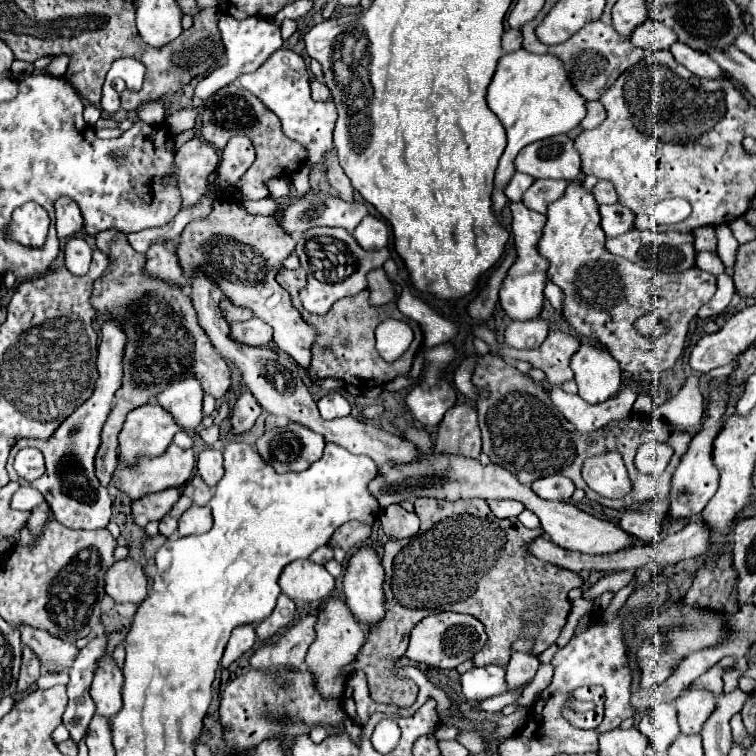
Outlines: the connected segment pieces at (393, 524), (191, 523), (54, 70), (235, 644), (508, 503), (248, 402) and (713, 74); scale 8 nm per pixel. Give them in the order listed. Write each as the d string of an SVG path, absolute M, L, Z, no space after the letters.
M400 506L384 508L380 514L380 524L390 538L408 538L414 536L420 528L418 516L414 512L406 512Z
M190 506L178 522L178 534L190 536L190 534L204 534L212 528L212 514L210 506Z
M54 56L48 66L48 72L52 76L64 76L66 68L68 68L68 56Z
M240 626L232 632L230 642L224 650L222 656L222 668L228 668L232 662L236 662L240 656L244 656L256 642L256 632L254 626Z
M488 500L488 506L498 518L512 518L524 510L524 506L516 500Z
M244 392L236 400L234 410L232 410L232 418L230 418L230 422L232 422L232 434L234 436L246 434L254 426L256 418L260 416L260 412L262 412L262 408L258 406L256 398L250 392Z
M674 42L670 46L670 52L678 60L678 64L688 68L696 76L700 76L700 78L722 78L720 66L710 56L706 56L704 52L698 52L698 50L694 50L682 42Z

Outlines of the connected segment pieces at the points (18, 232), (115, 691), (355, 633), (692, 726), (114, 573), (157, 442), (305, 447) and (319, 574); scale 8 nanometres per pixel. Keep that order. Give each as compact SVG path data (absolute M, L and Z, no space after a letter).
M28 202L14 210L10 236L24 246L42 246L48 234L50 218L46 210L34 202Z
M106 654L102 660L98 660L98 672L94 672L90 696L96 702L96 714L112 718L122 708L122 670L118 668L116 660Z
M330 596L330 600L318 606L318 624L314 624L314 628L316 628L316 638L314 638L314 644L308 648L306 666L314 672L316 688L324 698L330 698L330 696L340 698L344 692L344 676L340 672L344 666L348 666L356 658L358 648L366 640L366 632L358 624L358 620L354 620L344 600L336 596Z
M688 688L674 700L674 706L682 734L700 734L702 724L716 708L716 696L708 690Z
M132 558L114 562L106 570L104 590L108 596L114 598L114 602L140 604L148 594L148 582L142 572L142 566Z
M148 402L132 410L118 436L122 462L134 464L138 456L162 454L178 430L174 418L160 404Z
M298 422L264 432L256 440L256 450L278 474L302 472L324 452L324 440Z
M296 560L282 570L280 588L294 602L324 602L334 590L334 578L312 560Z

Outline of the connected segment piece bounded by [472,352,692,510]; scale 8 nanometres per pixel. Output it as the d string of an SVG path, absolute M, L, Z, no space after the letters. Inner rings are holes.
M488 352L484 356L478 356L478 354L474 356L478 358L478 364L472 372L472 384L476 386L476 390L480 388L490 390L488 412L478 412L478 422L482 430L482 452L486 452L494 464L510 470L526 486L530 486L538 478L544 478L550 474L562 474L570 478L576 484L576 488L582 488L588 500L608 506L612 510L626 510L626 508L632 508L634 504L644 504L656 498L662 498L662 500L668 498L670 476L674 468L678 466L682 454L686 452L686 442L692 438L684 428L672 426L668 420L662 420L660 416L654 418L646 414L640 418L638 414L632 412L630 416L622 420L614 420L608 426L600 428L598 434L596 432L580 434L576 432L572 422L568 422L560 414L560 410L554 406L554 402L550 400L550 396L546 394L540 382L534 382L528 374L518 372L512 362L506 362L496 354ZM618 440L620 440L620 448L618 448ZM652 440L670 444L674 450L674 456L666 472L658 478L646 476L638 472L634 466L634 456L636 456L638 446L642 446L644 442L652 442ZM606 450L618 450L622 454L624 464L630 468L630 478L634 480L634 492L630 492L628 496L620 500L608 500L608 498L602 498L600 494L594 494L580 476L582 462L588 456L606 452Z

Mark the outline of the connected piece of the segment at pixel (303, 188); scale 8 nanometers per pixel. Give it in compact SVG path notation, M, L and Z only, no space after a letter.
M304 164L298 172L294 172L294 188L298 190L298 196L306 194L310 190L310 184L308 184L308 174L310 174L310 168L308 164Z

